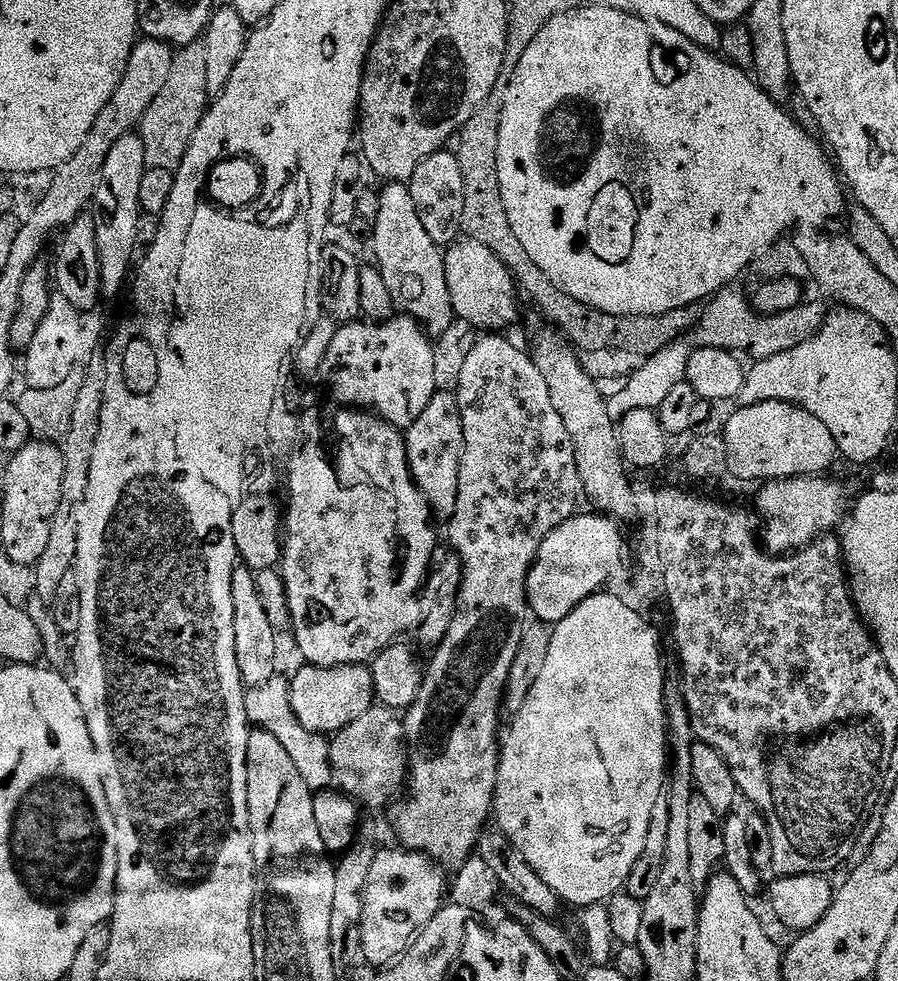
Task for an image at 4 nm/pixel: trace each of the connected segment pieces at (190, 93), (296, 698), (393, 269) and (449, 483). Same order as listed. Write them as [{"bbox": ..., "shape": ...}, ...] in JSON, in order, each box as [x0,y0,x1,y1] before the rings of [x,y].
[{"bbox":[138,50,210,174],"shape":[[[182,50],[173,57],[169,77],[166,78],[161,93],[154,98],[154,102],[139,122],[138,135],[146,153],[147,169],[154,168],[167,174],[176,171],[188,152],[193,132],[207,112],[210,98],[201,66],[202,56],[199,51],[192,51],[196,50]]]},{"bbox":[288,664,375,735],"shape":[[[304,664],[302,666],[289,679],[288,697],[295,717],[308,732],[335,735],[375,705],[373,674],[367,665],[343,664],[338,667],[318,667]]]},{"bbox":[372,182,454,337],"shape":[[[388,182],[379,191],[380,209],[374,221],[376,229],[372,232],[372,244],[376,247],[375,267],[380,269],[382,278],[386,282],[386,290],[390,290],[393,305],[401,313],[411,316],[420,323],[429,337],[444,336],[451,330],[452,322],[454,323],[450,291],[447,290],[445,253],[442,251],[441,245],[436,244],[433,238],[426,234],[407,183]]]},{"bbox":[404,390,464,521],"shape":[[[438,390],[434,398],[430,398],[430,406],[426,406],[426,410],[422,410],[422,414],[418,414],[415,422],[407,428],[404,441],[414,482],[428,499],[433,513],[439,519],[441,516],[441,521],[451,520],[458,506],[458,474],[464,453],[462,414],[455,391]]]}]

